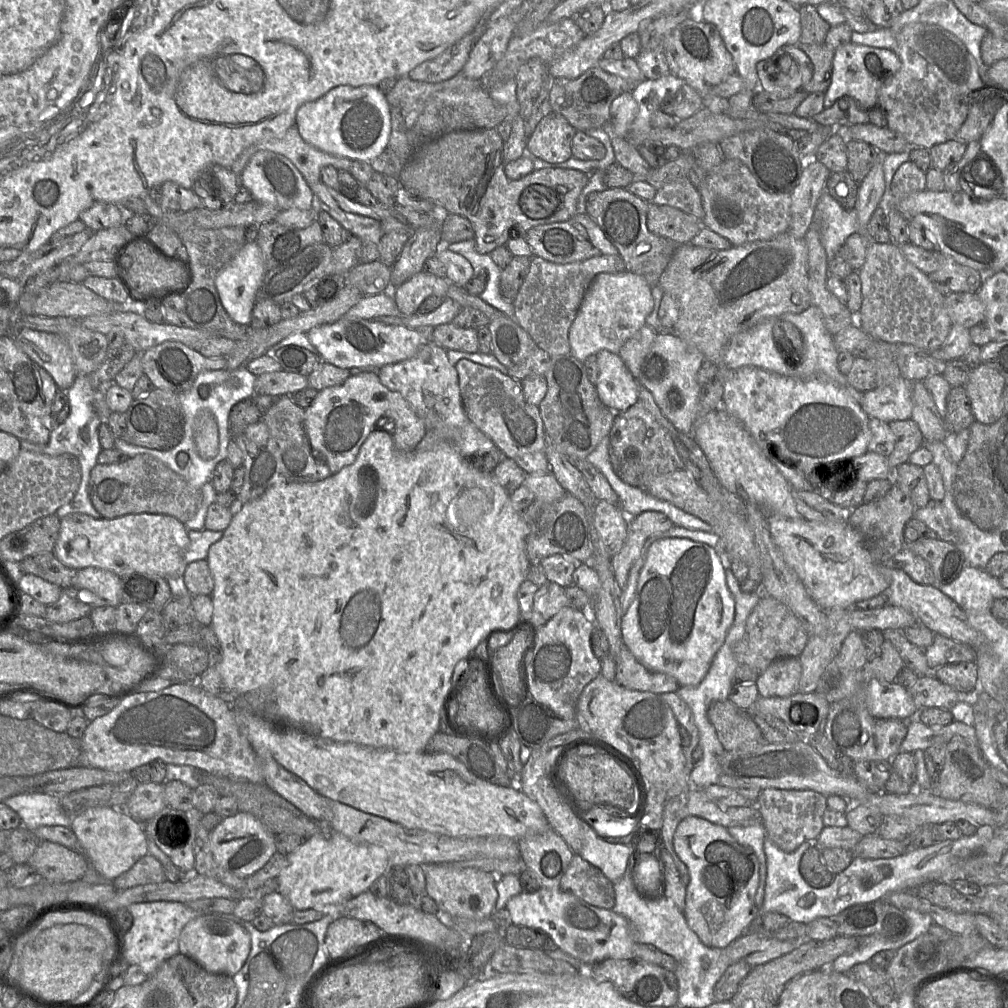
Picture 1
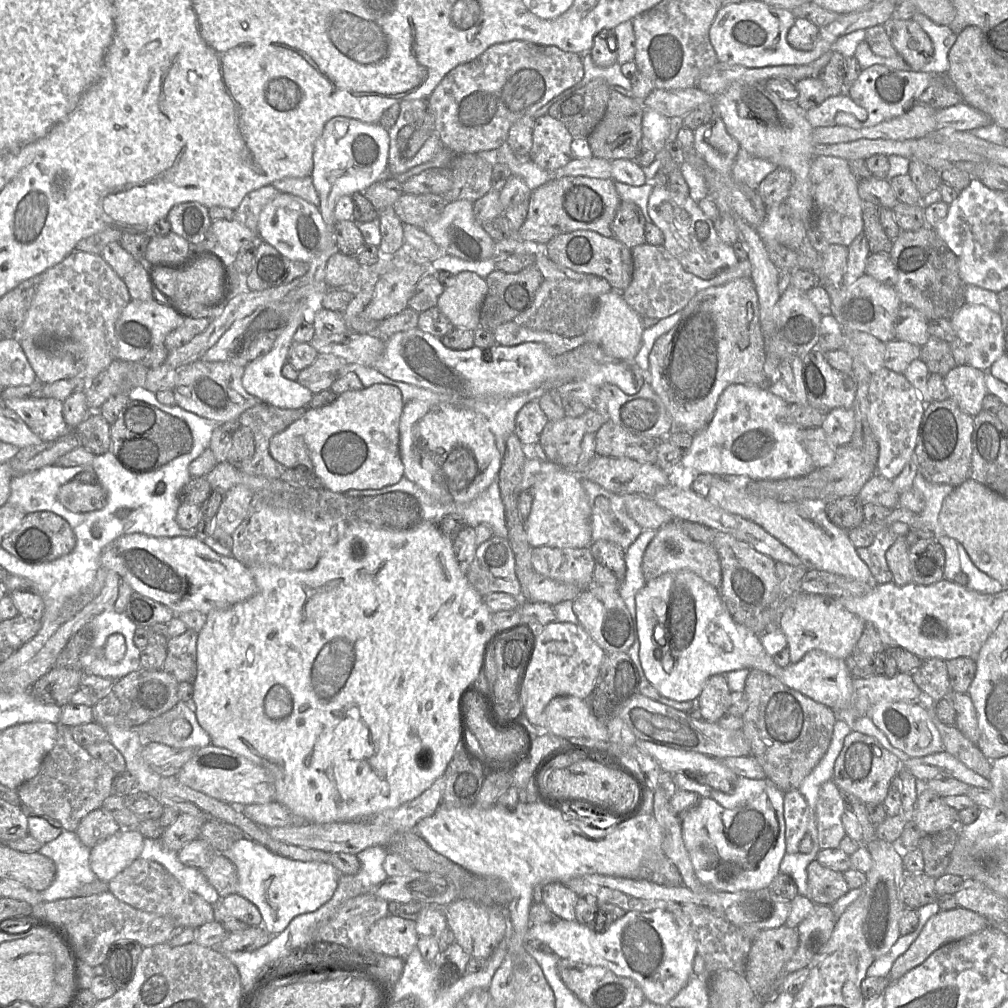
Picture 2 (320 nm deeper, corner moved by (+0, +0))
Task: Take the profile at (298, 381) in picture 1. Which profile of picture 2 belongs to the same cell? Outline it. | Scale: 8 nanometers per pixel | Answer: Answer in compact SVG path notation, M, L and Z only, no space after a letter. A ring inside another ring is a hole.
M319 354L307 368L299 371L297 381L316 394L330 389L332 384L351 371L350 364L333 354Z

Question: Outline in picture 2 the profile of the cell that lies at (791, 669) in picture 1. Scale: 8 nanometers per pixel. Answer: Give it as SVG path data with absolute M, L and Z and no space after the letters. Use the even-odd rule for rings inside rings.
M799 590L793 603L782 612L778 626L787 639L790 664L799 662L806 653L813 650L842 660L846 660L852 652L862 635L865 622L839 606L832 598Z

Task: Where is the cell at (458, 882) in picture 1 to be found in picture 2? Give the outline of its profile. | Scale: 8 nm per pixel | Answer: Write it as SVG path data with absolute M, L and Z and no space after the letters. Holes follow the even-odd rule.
M457 899L444 908L449 928L463 950L472 958L486 960L501 944L506 934L506 907L490 907L468 899Z

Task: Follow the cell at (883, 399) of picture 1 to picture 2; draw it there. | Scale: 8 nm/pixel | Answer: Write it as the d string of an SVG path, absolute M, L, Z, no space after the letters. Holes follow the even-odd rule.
M836 408L829 411L821 427L834 446L841 447L849 444L855 431L853 408Z

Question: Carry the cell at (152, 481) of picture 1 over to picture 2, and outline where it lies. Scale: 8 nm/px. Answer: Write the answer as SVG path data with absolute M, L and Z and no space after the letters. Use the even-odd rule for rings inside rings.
M72 480L59 488L57 499L73 513L89 513L105 506L106 492L99 483L86 484Z

